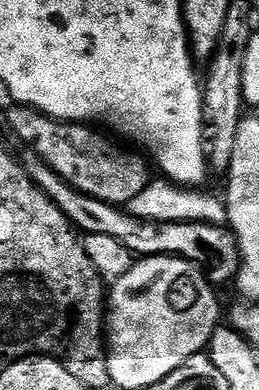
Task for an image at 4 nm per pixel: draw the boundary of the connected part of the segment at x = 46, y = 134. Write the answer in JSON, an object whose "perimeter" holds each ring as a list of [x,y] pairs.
{"perimeter":[[[35,110],[21,113],[16,120],[17,134],[32,147],[35,155],[78,191],[107,204],[127,206],[131,200],[138,198],[138,194],[142,194],[142,190],[146,190],[150,183],[150,164],[139,151],[131,147],[119,148],[115,139],[107,140],[102,133],[92,129],[95,127],[84,122],[54,120]]]}

